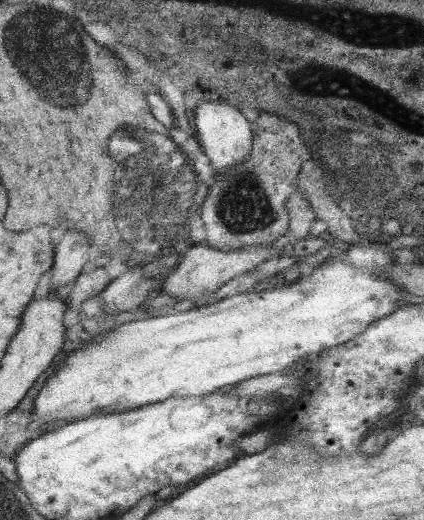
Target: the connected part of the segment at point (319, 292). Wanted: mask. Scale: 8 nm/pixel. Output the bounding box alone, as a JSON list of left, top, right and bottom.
[34,237,403,423]

